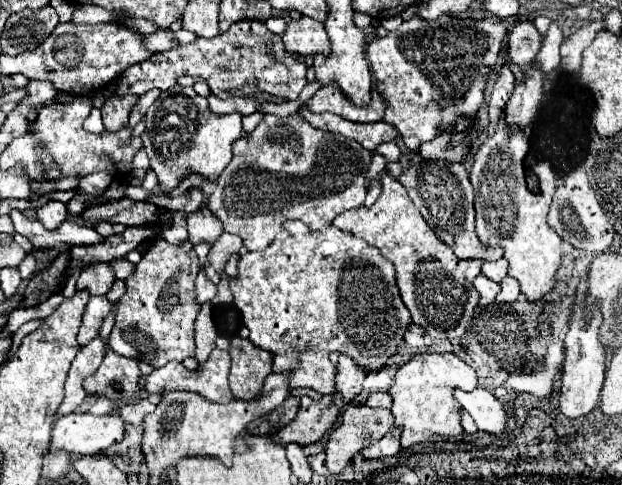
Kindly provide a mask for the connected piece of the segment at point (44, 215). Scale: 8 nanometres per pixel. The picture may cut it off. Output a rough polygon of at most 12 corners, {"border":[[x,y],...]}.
{"border":[[49,201],[37,211],[45,229],[53,231],[67,219],[65,203]]}

